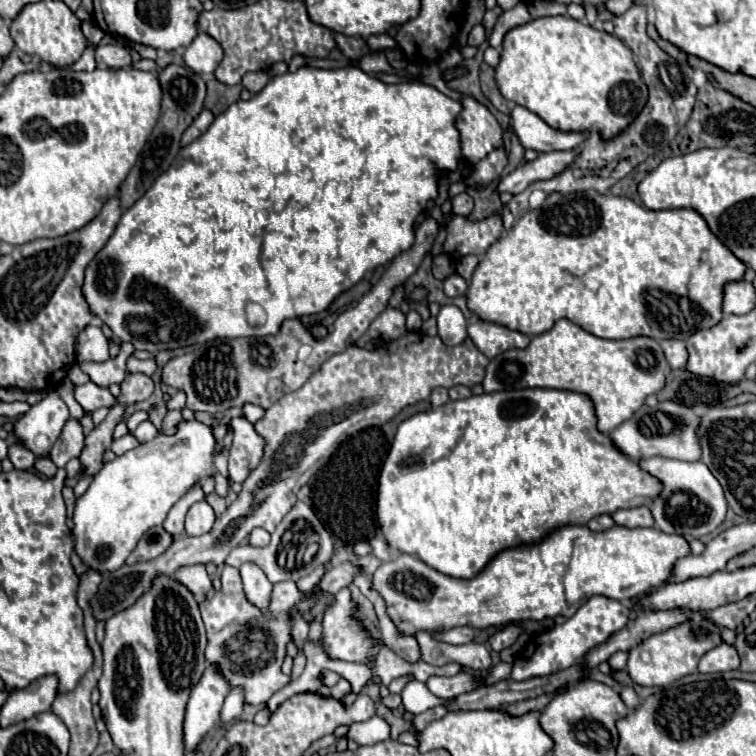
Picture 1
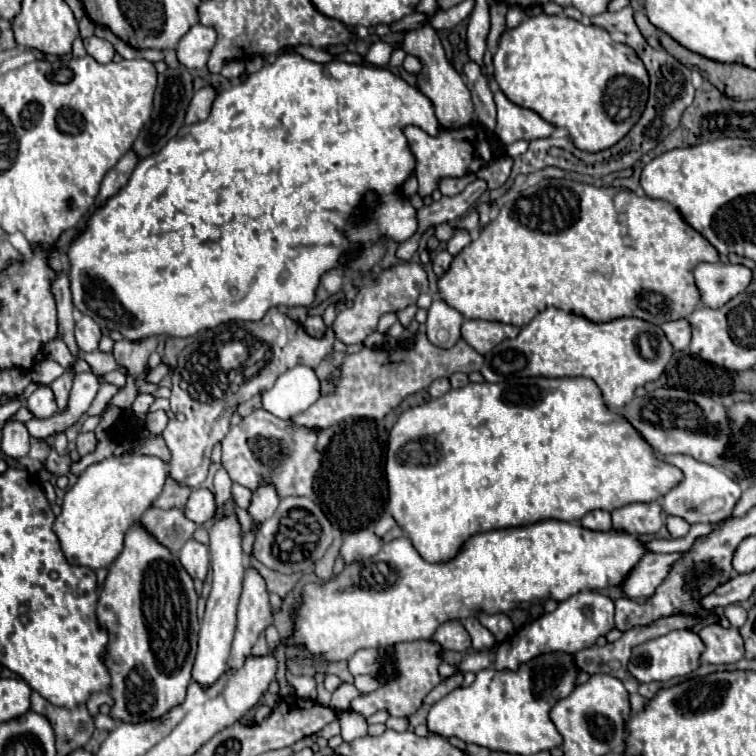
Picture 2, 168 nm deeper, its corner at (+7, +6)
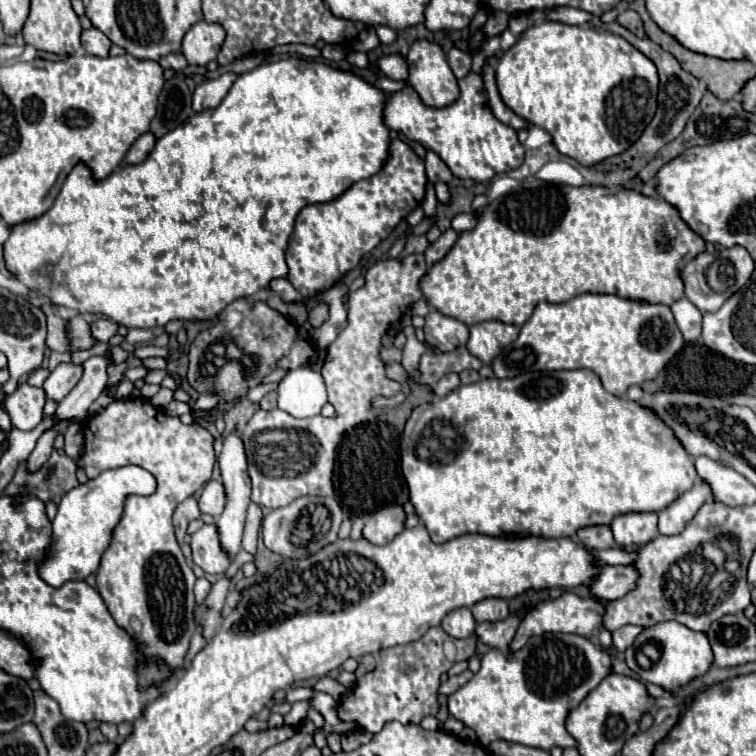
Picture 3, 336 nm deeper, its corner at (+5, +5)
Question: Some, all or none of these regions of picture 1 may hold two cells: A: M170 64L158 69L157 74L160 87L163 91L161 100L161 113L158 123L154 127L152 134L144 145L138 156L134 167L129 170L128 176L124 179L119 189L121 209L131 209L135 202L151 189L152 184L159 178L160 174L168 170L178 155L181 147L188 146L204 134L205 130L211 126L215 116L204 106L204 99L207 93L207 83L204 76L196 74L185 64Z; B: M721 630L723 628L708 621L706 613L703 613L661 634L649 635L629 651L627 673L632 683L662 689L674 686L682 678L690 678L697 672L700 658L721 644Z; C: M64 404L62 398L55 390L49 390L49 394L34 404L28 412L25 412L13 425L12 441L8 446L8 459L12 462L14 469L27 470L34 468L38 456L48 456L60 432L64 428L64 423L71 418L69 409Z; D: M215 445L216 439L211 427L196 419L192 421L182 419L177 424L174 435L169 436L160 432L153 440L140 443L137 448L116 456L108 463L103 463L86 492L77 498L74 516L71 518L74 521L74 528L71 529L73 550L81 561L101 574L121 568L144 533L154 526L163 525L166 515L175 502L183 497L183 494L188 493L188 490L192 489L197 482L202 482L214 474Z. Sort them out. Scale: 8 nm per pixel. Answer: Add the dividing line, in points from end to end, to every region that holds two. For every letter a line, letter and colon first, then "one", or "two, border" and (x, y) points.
A: two, border (204, 108), (182, 133), (180, 137), (181, 146)
B: one
C: two, border (12, 440), (21, 441), (37, 456)
D: one

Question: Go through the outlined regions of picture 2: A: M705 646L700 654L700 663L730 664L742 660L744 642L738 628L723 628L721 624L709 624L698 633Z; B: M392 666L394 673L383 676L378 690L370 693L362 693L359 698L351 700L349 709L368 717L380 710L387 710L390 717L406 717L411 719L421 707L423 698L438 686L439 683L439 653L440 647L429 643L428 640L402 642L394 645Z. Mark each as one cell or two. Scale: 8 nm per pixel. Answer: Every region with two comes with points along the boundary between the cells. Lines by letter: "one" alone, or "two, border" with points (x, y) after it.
A: one
B: one

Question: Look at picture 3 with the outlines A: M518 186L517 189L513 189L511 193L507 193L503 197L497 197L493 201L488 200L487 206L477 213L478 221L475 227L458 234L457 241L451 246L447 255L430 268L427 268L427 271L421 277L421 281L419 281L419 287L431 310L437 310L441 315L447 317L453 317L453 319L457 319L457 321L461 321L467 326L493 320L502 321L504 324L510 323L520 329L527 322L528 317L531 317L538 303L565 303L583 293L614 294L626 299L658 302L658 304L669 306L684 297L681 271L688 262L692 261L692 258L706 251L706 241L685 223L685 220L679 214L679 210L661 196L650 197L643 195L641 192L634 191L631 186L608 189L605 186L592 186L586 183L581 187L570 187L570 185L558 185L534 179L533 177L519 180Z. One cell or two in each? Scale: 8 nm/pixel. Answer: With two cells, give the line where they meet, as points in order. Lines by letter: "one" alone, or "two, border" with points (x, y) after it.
A: one

